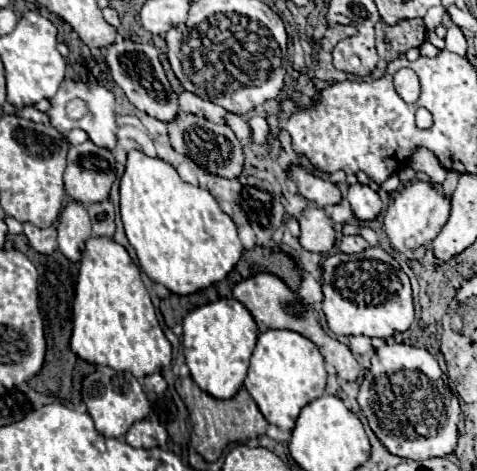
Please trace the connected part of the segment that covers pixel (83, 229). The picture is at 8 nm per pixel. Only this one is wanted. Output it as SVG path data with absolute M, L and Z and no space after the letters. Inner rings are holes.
M71 202L61 212L57 230L59 230L59 238L57 238L59 252L71 262L79 262L85 250L85 242L93 236L87 210L79 202Z

